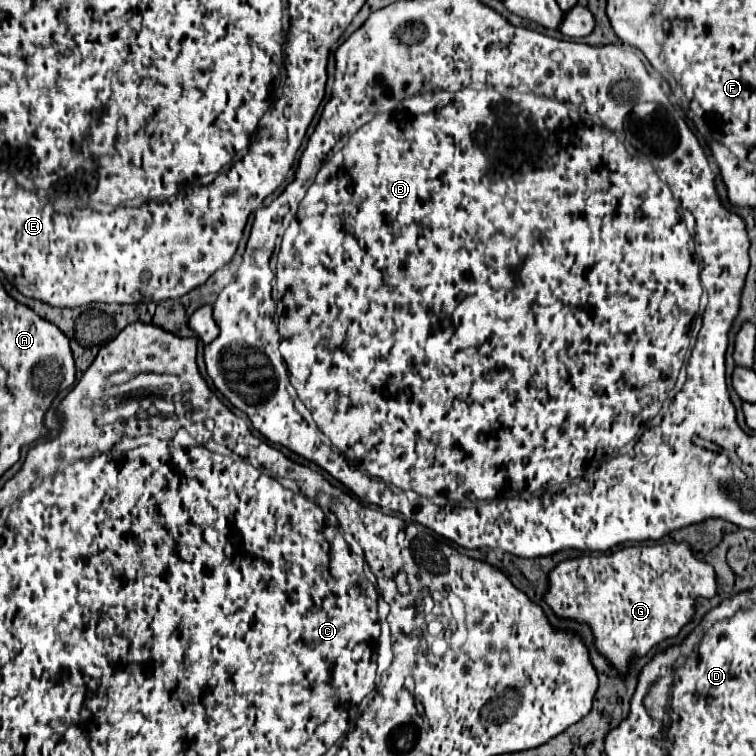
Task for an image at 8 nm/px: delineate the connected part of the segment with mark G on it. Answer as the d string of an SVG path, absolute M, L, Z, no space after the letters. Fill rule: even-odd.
M657 543L653 547L623 547L611 555L583 555L559 563L549 575L549 591L545 601L559 617L573 617L589 623L595 633L597 651L605 655L621 673L625 673L629 655L635 653L637 657L643 657L663 639L675 637L693 617L695 597L713 597L715 587L713 567L697 559L687 543Z

